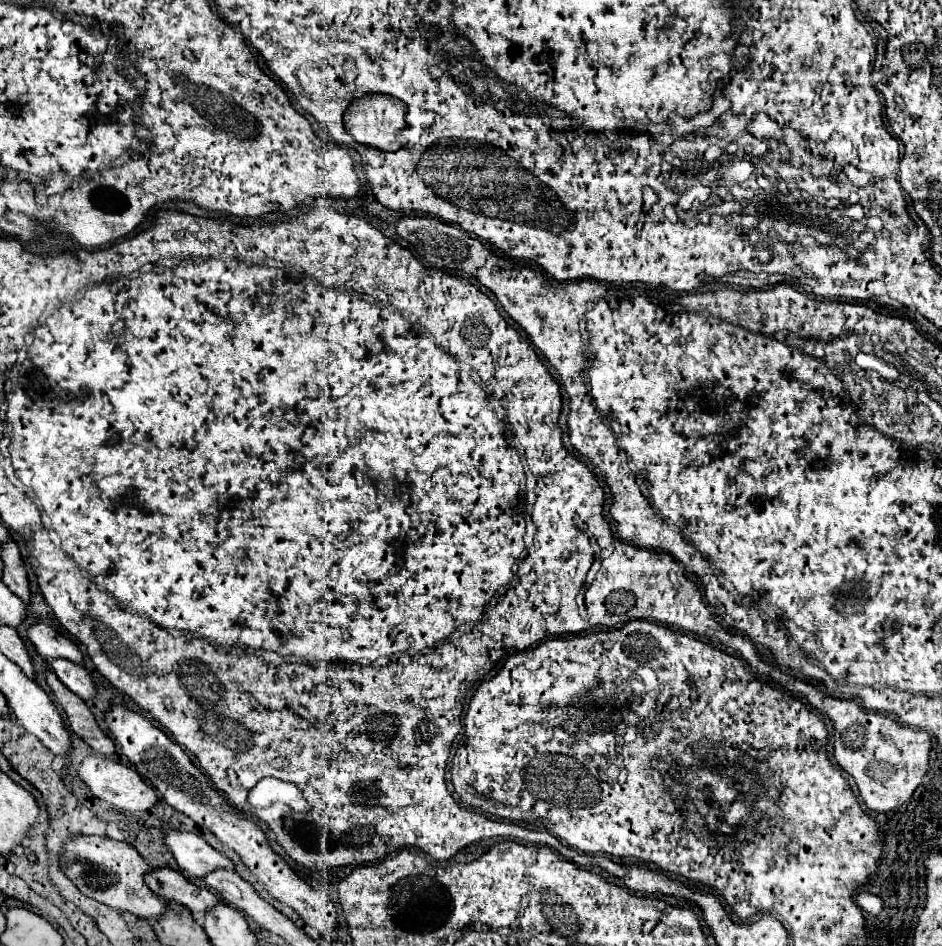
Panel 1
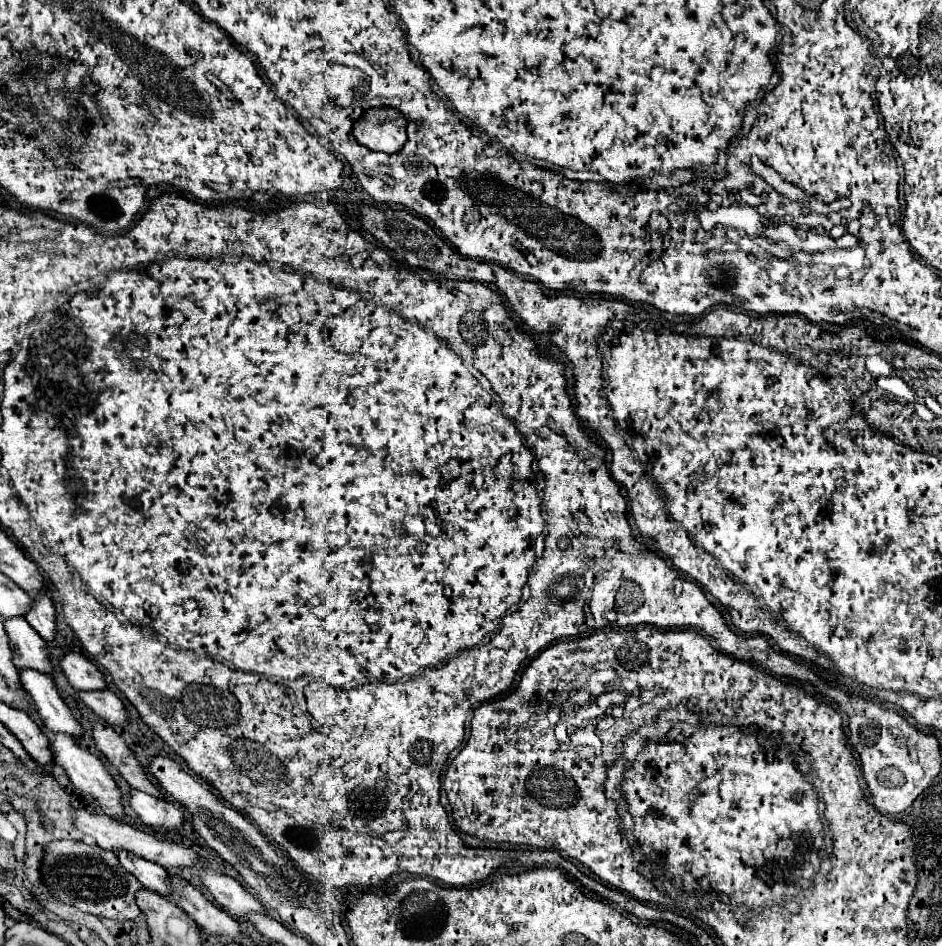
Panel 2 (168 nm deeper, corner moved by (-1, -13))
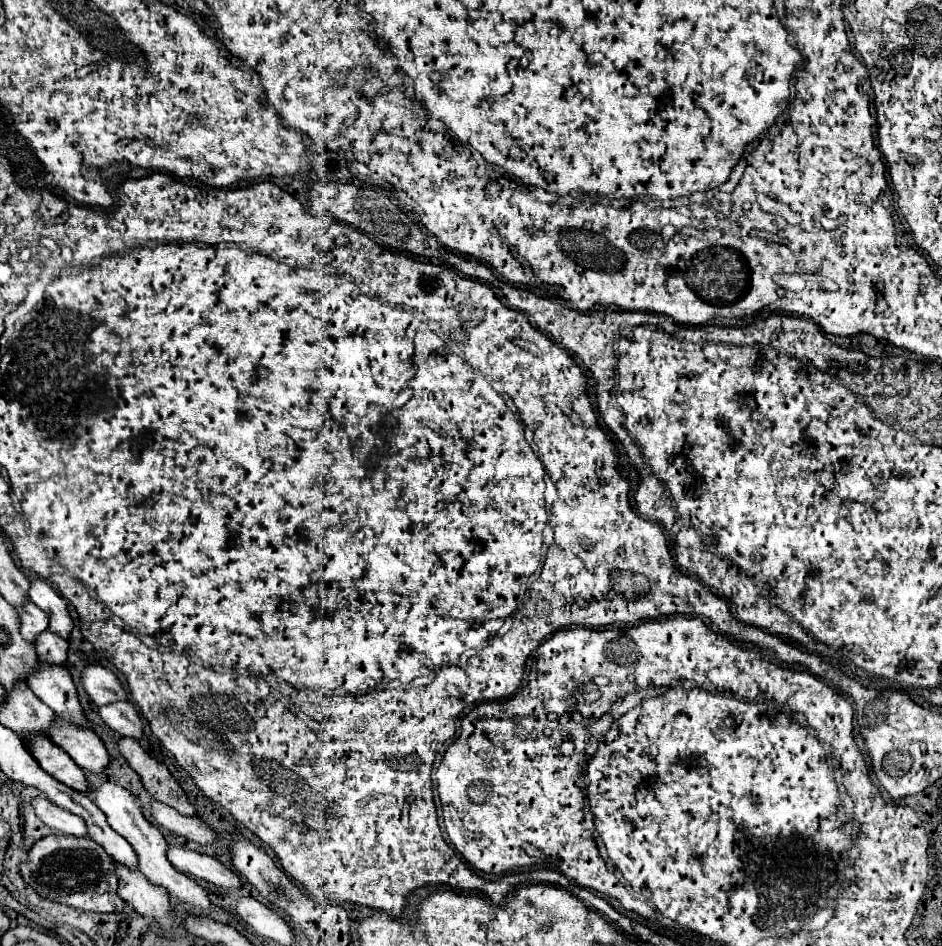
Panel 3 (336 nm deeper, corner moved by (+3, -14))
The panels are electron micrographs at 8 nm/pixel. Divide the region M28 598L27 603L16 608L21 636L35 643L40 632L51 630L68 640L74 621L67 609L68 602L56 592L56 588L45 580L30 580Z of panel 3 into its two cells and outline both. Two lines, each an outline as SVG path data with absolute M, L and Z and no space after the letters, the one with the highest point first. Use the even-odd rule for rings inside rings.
M30 580L28 598L47 614L50 620L48 630L68 640L74 621L67 609L68 602L56 592L56 588L45 580Z
M30 599L22 607L16 608L16 614L20 618L21 636L29 642L35 643L36 636L49 628L47 614Z

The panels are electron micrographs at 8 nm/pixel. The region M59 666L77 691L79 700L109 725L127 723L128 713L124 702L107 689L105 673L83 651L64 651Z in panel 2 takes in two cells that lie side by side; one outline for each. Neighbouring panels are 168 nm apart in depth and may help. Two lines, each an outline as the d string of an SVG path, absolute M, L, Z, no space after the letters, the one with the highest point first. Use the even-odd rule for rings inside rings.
M64 651L59 666L75 691L107 689L105 673L83 651Z
M80 690L77 691L79 700L109 725L123 725L127 723L128 713L124 702L112 690Z

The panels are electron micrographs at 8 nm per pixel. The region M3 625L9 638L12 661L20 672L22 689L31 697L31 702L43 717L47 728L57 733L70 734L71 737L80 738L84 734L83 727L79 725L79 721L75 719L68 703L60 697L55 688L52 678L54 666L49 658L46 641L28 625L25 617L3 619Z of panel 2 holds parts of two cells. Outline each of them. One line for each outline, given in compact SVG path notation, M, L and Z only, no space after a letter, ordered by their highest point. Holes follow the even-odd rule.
M25 617L3 619L3 625L15 667L31 668L52 675L54 666L49 658L47 643L28 625Z
M22 668L19 672L22 689L31 697L47 728L80 738L84 734L83 727L75 719L68 703L58 694L52 675L31 668Z

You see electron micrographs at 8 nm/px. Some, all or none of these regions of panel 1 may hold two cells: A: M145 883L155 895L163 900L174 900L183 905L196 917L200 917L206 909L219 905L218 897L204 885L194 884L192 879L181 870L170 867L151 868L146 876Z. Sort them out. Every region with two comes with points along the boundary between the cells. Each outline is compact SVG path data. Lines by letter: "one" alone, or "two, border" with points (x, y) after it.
A: one

